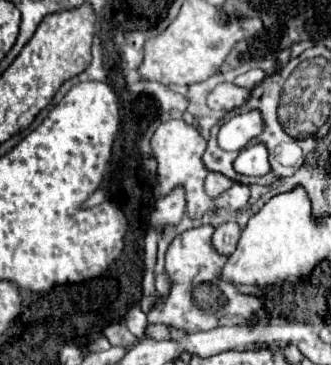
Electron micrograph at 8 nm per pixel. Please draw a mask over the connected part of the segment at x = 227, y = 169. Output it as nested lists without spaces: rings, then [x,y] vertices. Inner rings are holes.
[[[219,127],[211,129],[211,139],[209,139],[207,151],[203,155],[203,161],[205,161],[209,171],[217,171],[217,173],[223,173],[225,177],[229,177],[233,181],[239,181],[239,179],[235,179],[235,169],[233,169],[235,153],[227,153],[227,151],[217,149],[217,129]]]

